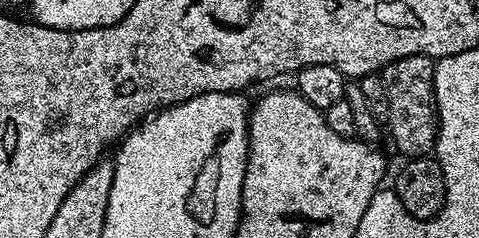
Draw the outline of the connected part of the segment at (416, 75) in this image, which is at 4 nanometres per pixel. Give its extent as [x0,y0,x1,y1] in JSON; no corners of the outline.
[379,55,438,155]

